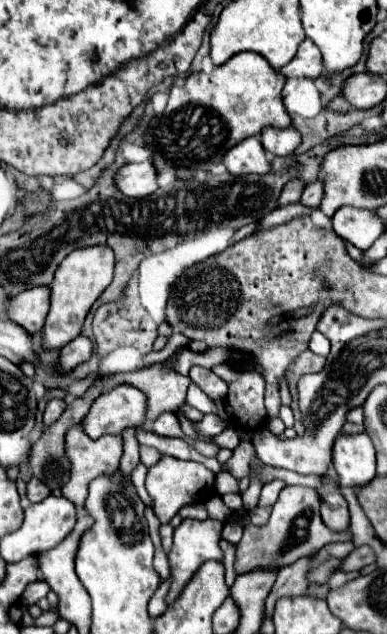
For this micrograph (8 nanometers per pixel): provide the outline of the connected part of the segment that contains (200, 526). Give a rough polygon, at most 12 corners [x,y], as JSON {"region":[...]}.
{"region":[[183,520],[171,548],[171,604],[207,560],[223,560],[223,522]]}

